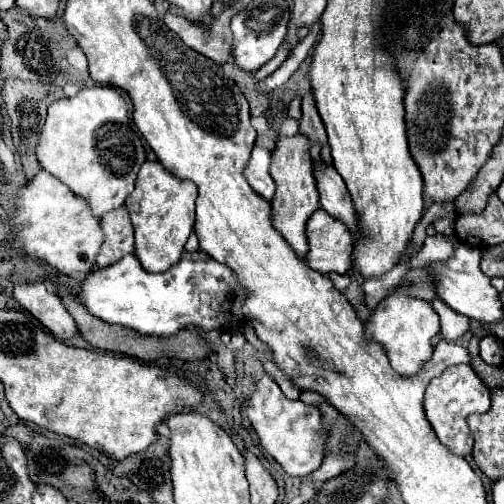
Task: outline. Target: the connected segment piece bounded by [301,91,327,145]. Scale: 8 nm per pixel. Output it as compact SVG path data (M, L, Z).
M309 91L307 97L303 97L303 117L301 117L301 131L305 135L309 135L311 139L319 141L321 145L327 143L327 133L325 133L325 125L317 113L315 107L315 97L313 91Z

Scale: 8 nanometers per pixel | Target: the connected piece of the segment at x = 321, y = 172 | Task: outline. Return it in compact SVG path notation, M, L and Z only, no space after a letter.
M321 161L313 167L313 175L315 175L317 191L321 197L321 207L335 219L341 219L351 229L351 233L355 233L357 217L353 211L351 197L345 189L345 183L343 183L341 175L337 173L337 169L333 165Z

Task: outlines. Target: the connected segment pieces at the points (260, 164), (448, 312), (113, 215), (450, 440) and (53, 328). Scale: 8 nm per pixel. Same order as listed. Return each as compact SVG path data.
M255 145L253 151L251 151L251 157L249 157L249 163L243 171L247 183L261 195L265 197L267 201L273 199L273 193L275 193L275 183L269 175L269 167L271 167L271 151Z
M437 299L435 303L431 301L433 309L437 311L437 315L441 317L441 337L445 341L457 341L461 339L465 333L471 331L471 319L453 311L449 305L445 305L441 299Z
M119 207L103 215L103 233L105 241L101 253L97 255L97 267L109 267L135 251L133 225L125 207Z
M453 365L429 383L425 391L425 415L441 443L445 443L457 455L467 455L473 449L473 435L467 427L467 417L473 413L487 412L491 404L490 398L490 390L469 365Z
M43 281L17 283L13 289L15 301L27 309L35 319L39 319L57 339L69 341L77 335L77 327L69 311L63 307L61 299L47 289Z

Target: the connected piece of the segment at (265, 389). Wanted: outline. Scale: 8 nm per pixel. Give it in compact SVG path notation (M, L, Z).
M265 375L257 383L257 389L249 399L247 417L259 435L259 443L283 467L287 475L307 477L321 467L321 461L325 457L325 441L329 433L323 427L323 413L315 405L305 405L299 399L287 399L281 393L279 385L269 375Z

